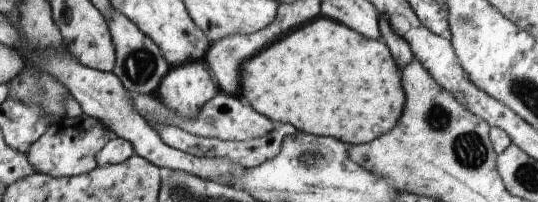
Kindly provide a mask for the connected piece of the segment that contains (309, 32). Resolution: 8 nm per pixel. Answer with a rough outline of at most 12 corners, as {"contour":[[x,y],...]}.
{"contour":[[320,16],[243,64],[271,121],[349,146],[406,108],[380,39]]}

